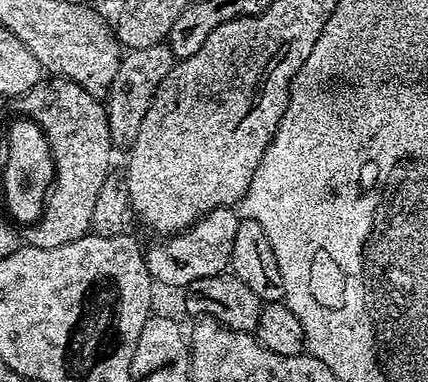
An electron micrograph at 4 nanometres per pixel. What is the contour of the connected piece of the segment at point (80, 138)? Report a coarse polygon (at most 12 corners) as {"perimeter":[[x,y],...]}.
{"perimeter":[[68,78],[20,102],[49,141],[55,185],[24,245],[90,233],[111,172],[109,116]]}

